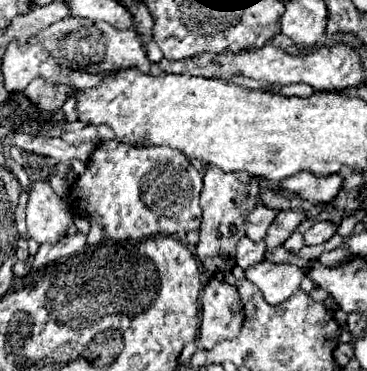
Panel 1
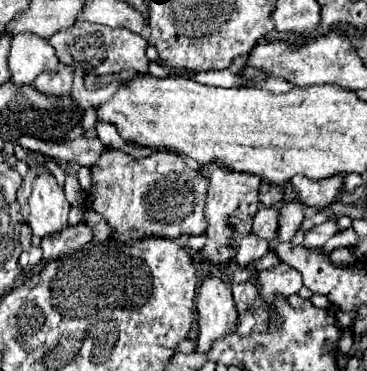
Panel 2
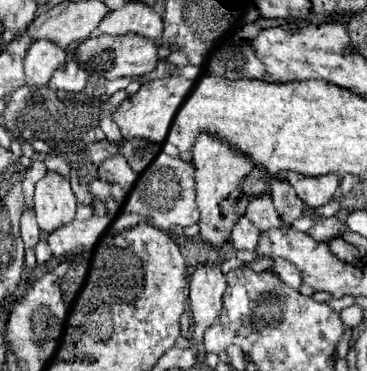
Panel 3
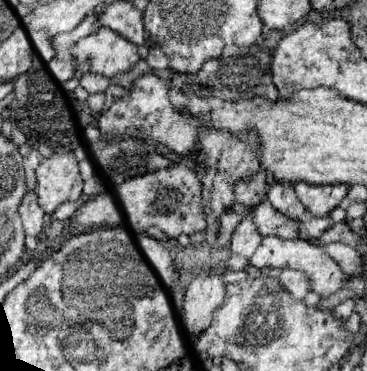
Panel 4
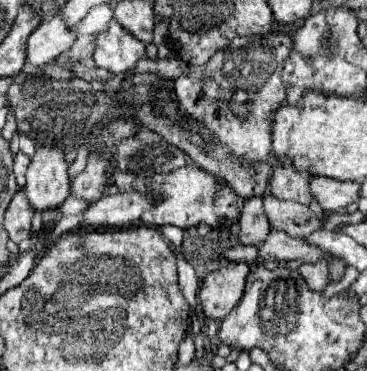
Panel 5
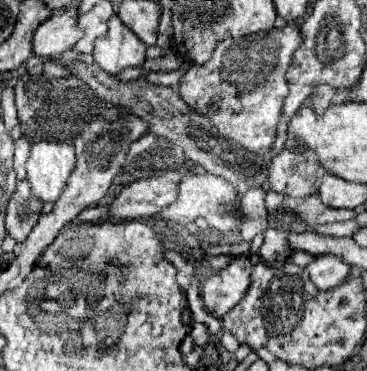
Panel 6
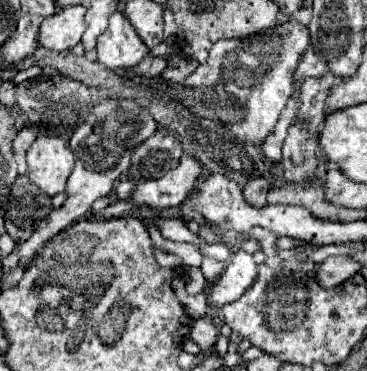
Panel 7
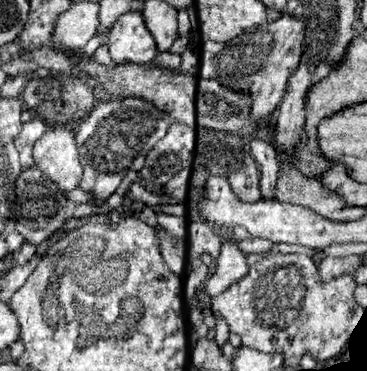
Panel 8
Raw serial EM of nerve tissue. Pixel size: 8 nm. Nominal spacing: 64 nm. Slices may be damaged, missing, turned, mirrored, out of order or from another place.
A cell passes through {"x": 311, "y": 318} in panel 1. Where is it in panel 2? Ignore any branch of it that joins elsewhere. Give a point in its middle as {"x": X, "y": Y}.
{"x": 293, "y": 351}

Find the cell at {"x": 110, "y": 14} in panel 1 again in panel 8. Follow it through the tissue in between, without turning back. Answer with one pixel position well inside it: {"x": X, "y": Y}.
{"x": 161, "y": 20}

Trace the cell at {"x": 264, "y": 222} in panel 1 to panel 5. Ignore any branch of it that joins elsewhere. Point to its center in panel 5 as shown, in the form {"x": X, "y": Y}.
{"x": 295, "y": 220}

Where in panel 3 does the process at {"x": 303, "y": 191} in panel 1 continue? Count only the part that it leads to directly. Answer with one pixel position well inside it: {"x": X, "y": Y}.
{"x": 316, "y": 193}

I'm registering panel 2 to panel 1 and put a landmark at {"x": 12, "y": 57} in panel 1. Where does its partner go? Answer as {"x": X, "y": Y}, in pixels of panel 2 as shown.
{"x": 14, "y": 56}

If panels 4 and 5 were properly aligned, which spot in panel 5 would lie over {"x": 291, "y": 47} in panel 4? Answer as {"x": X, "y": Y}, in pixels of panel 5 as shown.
{"x": 298, "y": 43}

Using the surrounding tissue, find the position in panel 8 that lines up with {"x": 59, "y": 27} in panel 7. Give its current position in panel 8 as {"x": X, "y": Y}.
{"x": 67, "y": 27}

